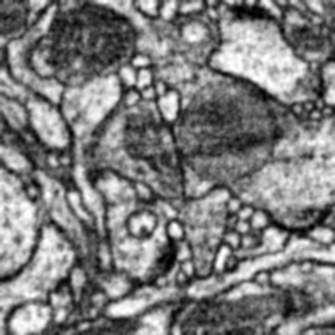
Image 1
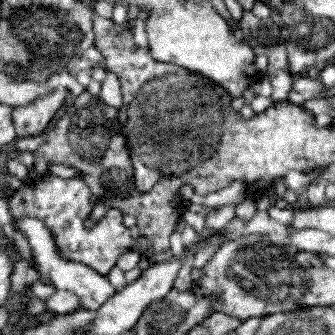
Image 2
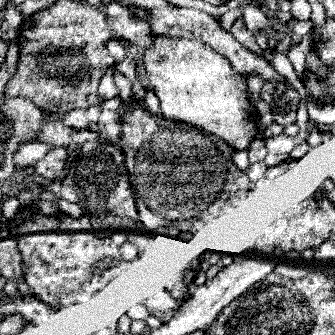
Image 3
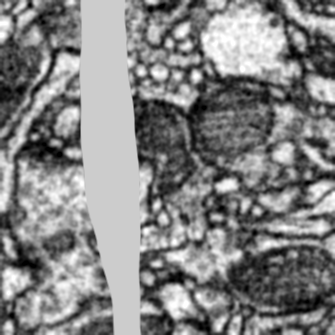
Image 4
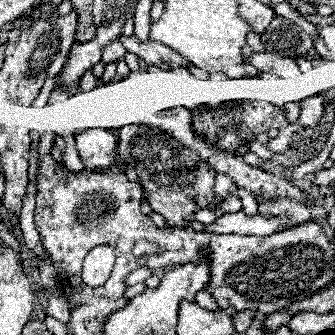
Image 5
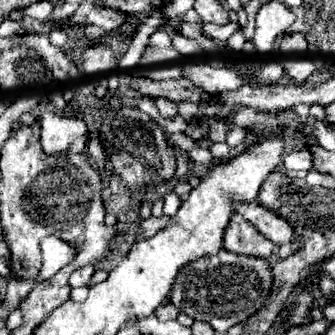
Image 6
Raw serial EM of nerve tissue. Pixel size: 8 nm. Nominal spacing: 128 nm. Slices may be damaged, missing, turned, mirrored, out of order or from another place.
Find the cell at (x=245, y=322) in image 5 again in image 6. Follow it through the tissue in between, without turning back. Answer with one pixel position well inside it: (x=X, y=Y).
(x=202, y=333)

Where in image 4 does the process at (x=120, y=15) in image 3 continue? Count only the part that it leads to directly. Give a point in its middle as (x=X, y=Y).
(x=213, y=1)

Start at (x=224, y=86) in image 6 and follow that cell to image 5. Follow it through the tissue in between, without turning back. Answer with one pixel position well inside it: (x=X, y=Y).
(x=281, y=66)

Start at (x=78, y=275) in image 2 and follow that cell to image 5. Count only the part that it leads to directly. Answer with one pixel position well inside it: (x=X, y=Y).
(x=199, y=326)

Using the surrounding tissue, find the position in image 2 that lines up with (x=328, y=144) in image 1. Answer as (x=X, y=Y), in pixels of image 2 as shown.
(x=277, y=130)

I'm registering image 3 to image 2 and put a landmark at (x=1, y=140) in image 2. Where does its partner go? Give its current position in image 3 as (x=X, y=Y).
(x=7, y=180)

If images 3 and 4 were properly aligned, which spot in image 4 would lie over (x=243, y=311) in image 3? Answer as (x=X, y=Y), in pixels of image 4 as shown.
(x=275, y=264)

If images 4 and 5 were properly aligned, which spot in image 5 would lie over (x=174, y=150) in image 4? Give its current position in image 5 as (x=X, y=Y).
(x=157, y=165)

